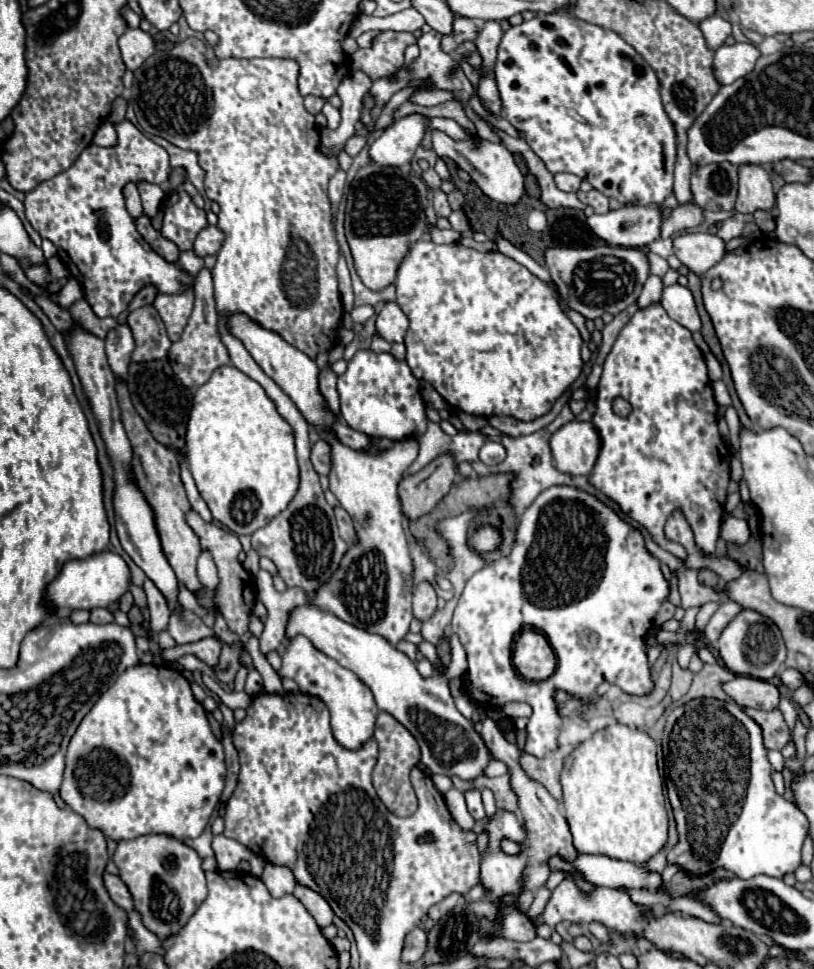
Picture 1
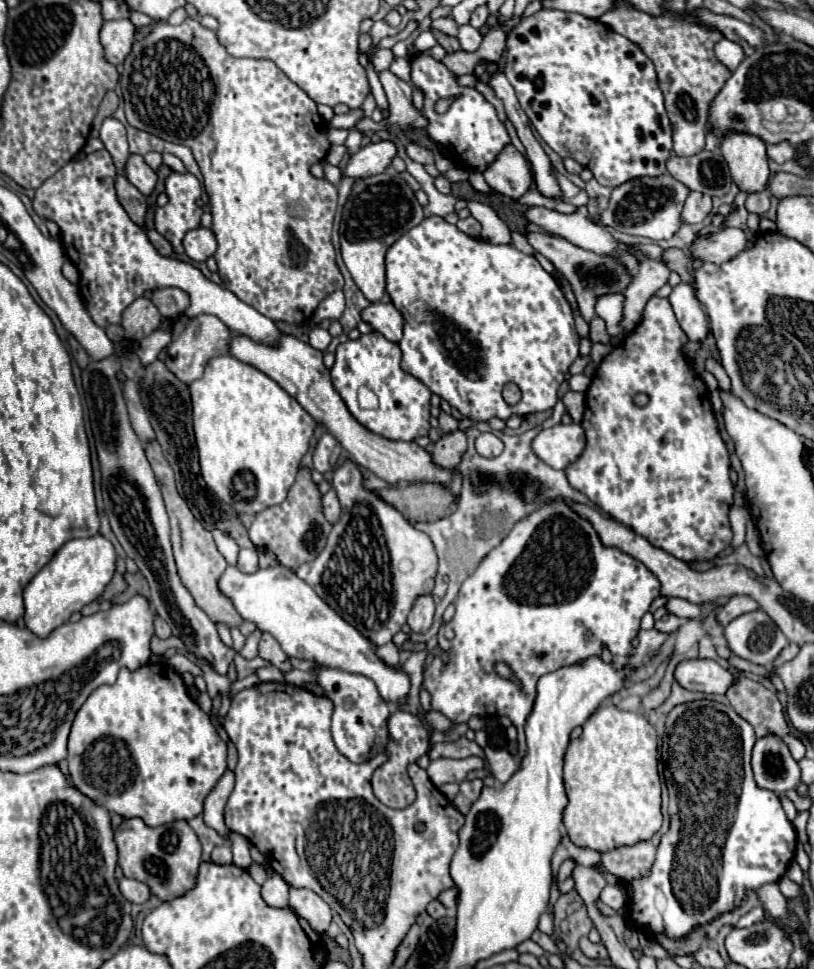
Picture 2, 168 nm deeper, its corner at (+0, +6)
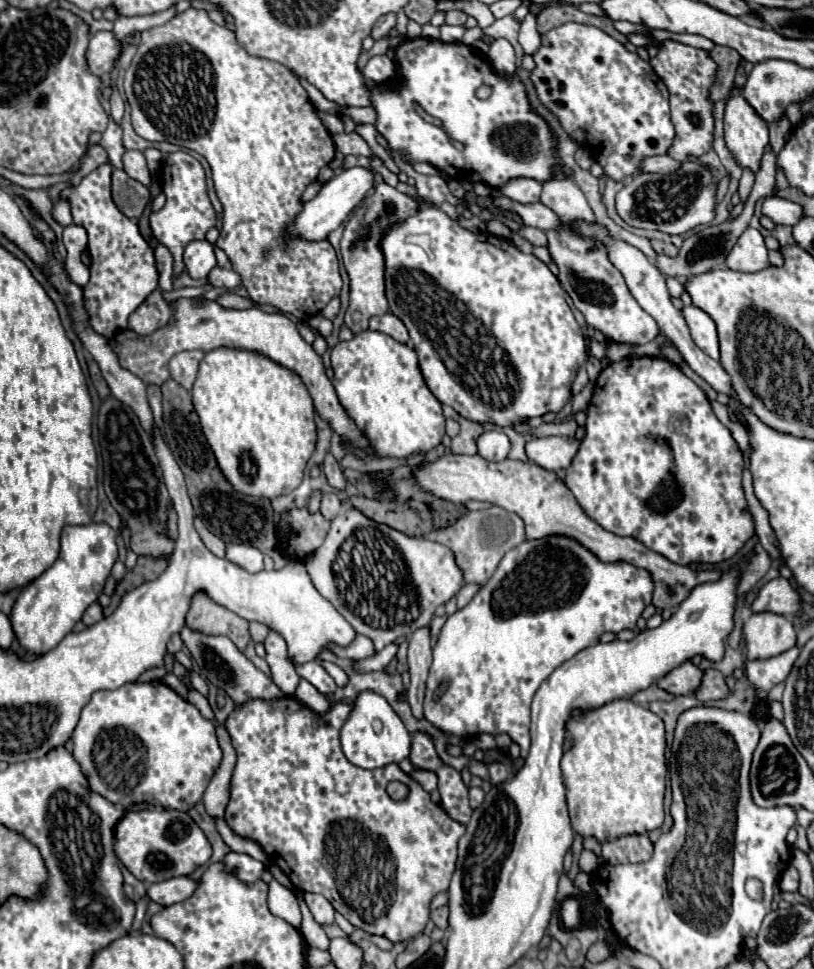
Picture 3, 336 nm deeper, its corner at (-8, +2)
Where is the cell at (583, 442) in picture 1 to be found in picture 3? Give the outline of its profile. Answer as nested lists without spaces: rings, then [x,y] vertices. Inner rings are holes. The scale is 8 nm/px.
[[[533,437],[525,445],[529,461],[545,467],[547,471],[567,469],[579,449],[579,441],[573,437]]]

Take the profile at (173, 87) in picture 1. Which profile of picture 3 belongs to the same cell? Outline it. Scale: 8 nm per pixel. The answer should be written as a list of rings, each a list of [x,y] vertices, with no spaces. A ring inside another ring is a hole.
[[[191,7],[191,9],[175,15],[169,23],[165,23],[161,27],[151,27],[151,29],[141,33],[141,43],[137,47],[137,53],[131,59],[129,69],[125,71],[125,97],[127,97],[129,107],[131,107],[131,119],[133,119],[133,127],[135,127],[137,135],[141,135],[147,141],[167,141],[167,143],[173,143],[173,145],[179,145],[179,147],[193,149],[193,151],[201,153],[207,159],[207,163],[211,165],[215,191],[217,191],[219,201],[223,205],[223,227],[221,227],[221,233],[219,233],[219,239],[217,239],[217,247],[221,247],[227,253],[227,257],[231,261],[231,267],[241,275],[243,287],[247,289],[249,297],[255,303],[259,303],[259,305],[267,303],[267,305],[273,305],[273,307],[281,309],[283,313],[295,315],[297,319],[309,319],[309,317],[317,315],[333,297],[339,295],[343,281],[341,281],[341,275],[339,275],[339,263],[337,263],[337,257],[335,257],[335,249],[329,245],[329,241],[327,239],[325,241],[303,241],[303,239],[285,241],[283,233],[281,233],[283,227],[301,211],[299,197],[305,191],[305,187],[315,181],[319,169],[329,165],[333,155],[335,155],[335,145],[331,141],[329,131],[325,133],[325,127],[319,121],[319,117],[315,115],[313,105],[307,101],[309,99],[307,91],[301,87],[297,77],[287,67],[283,67],[277,61],[269,61],[269,59],[249,55],[235,41],[235,33],[231,29],[219,27],[217,23],[213,23],[205,9],[193,9]]]

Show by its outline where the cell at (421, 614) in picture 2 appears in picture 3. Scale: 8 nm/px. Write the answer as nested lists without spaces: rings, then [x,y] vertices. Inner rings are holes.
[[[423,627],[415,631],[409,637],[409,675],[411,675],[411,685],[409,685],[409,695],[407,701],[411,705],[411,713],[415,719],[423,719],[423,697],[425,697],[425,679],[431,667],[431,641],[429,641],[429,629]]]

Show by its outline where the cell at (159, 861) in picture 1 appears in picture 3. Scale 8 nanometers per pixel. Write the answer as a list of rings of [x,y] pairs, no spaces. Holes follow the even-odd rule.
[[[137,809],[125,813],[115,827],[115,855],[143,883],[157,883],[181,875],[191,875],[211,857],[209,841],[199,825],[185,811]]]

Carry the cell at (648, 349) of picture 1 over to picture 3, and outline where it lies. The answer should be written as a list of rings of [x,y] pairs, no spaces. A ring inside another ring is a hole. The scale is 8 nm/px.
[[[629,357],[601,371],[587,409],[585,439],[571,461],[565,485],[577,503],[605,531],[633,537],[669,561],[721,563],[753,535],[741,473],[745,461],[731,431],[713,413],[707,395],[673,363],[659,357]]]

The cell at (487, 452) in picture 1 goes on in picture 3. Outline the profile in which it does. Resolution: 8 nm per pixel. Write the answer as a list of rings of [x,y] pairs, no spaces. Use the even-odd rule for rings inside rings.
[[[485,431],[477,439],[477,449],[479,449],[479,455],[483,459],[501,461],[501,459],[507,457],[511,445],[509,445],[509,439],[507,439],[505,433],[501,433],[501,431]]]

